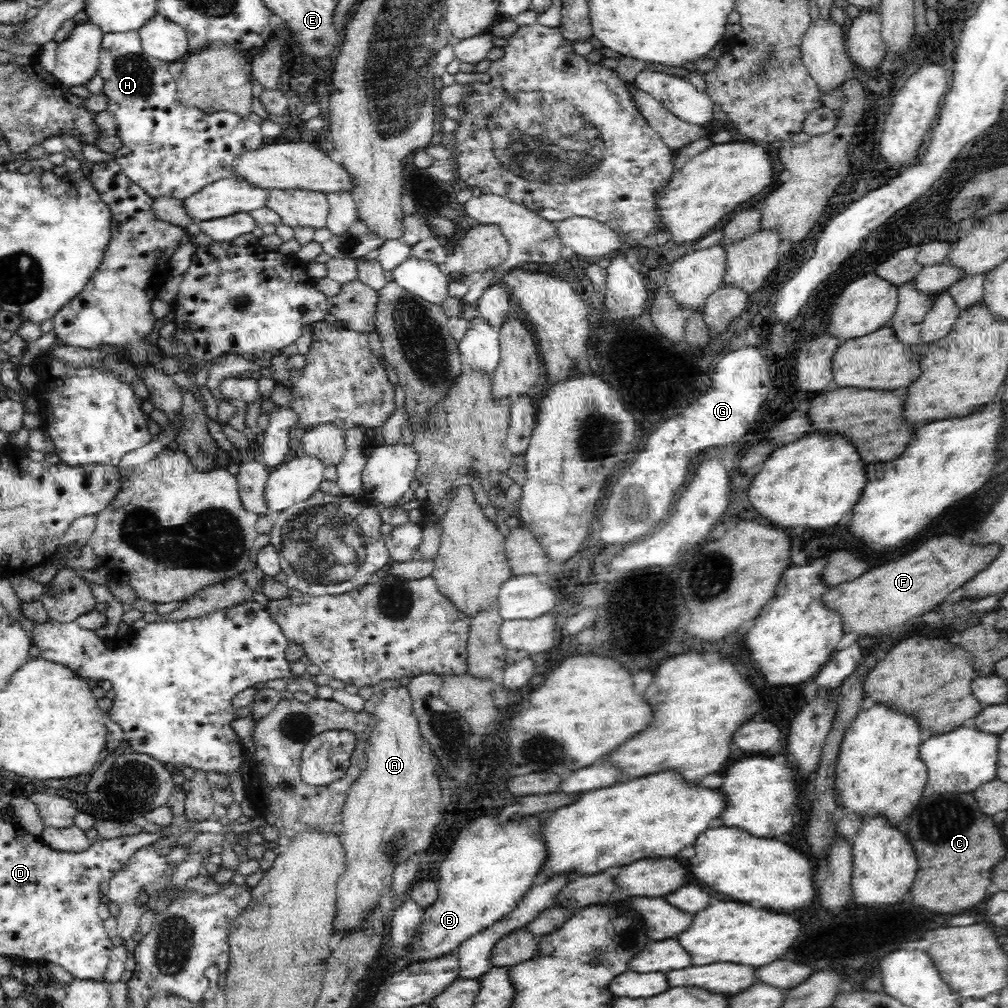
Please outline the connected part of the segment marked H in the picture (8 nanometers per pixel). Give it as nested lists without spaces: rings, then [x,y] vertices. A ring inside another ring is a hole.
[[[108,32],[103,34],[97,75],[104,79],[102,94],[108,96],[107,112],[116,119],[115,135],[122,146],[113,152],[114,159],[122,167],[124,174],[143,188],[153,199],[169,196],[185,200],[200,192],[208,183],[216,182],[232,170],[232,162],[237,155],[248,150],[256,150],[265,144],[261,124],[248,117],[242,118],[229,112],[205,114],[197,106],[186,108],[176,100],[176,80],[168,70],[168,63],[148,57],[143,53],[139,32]]]

